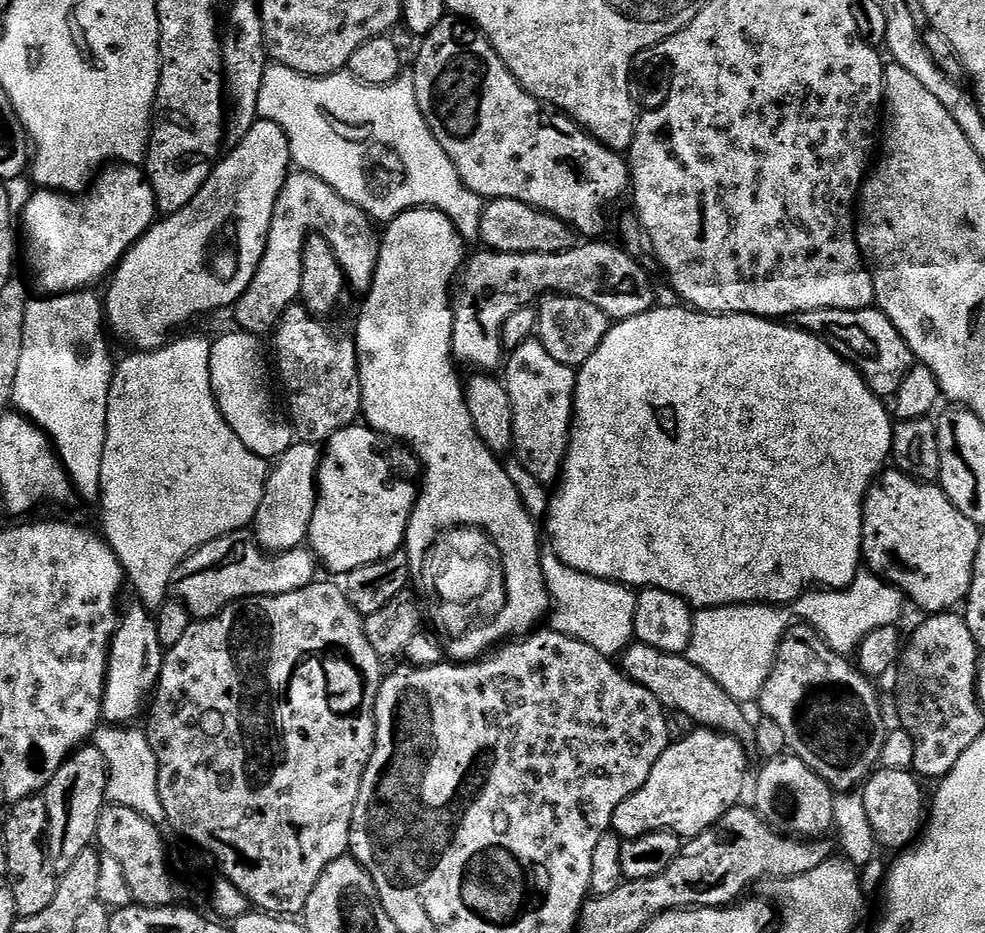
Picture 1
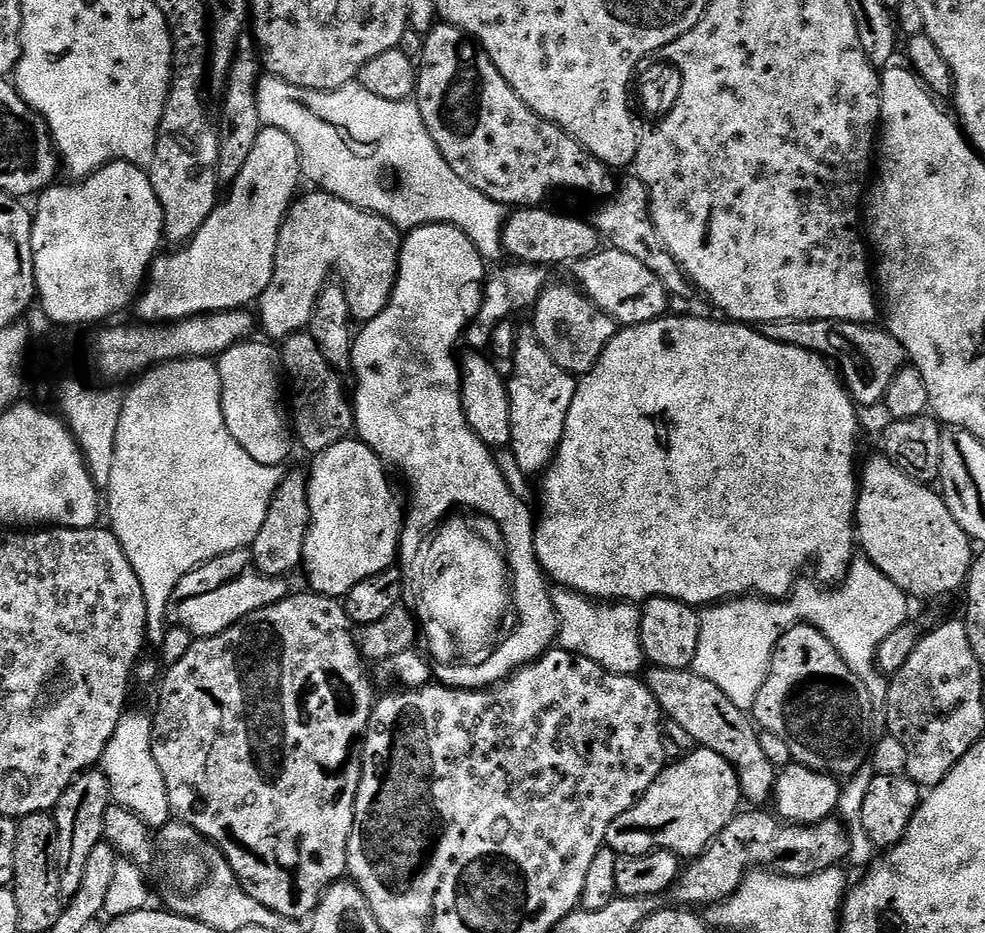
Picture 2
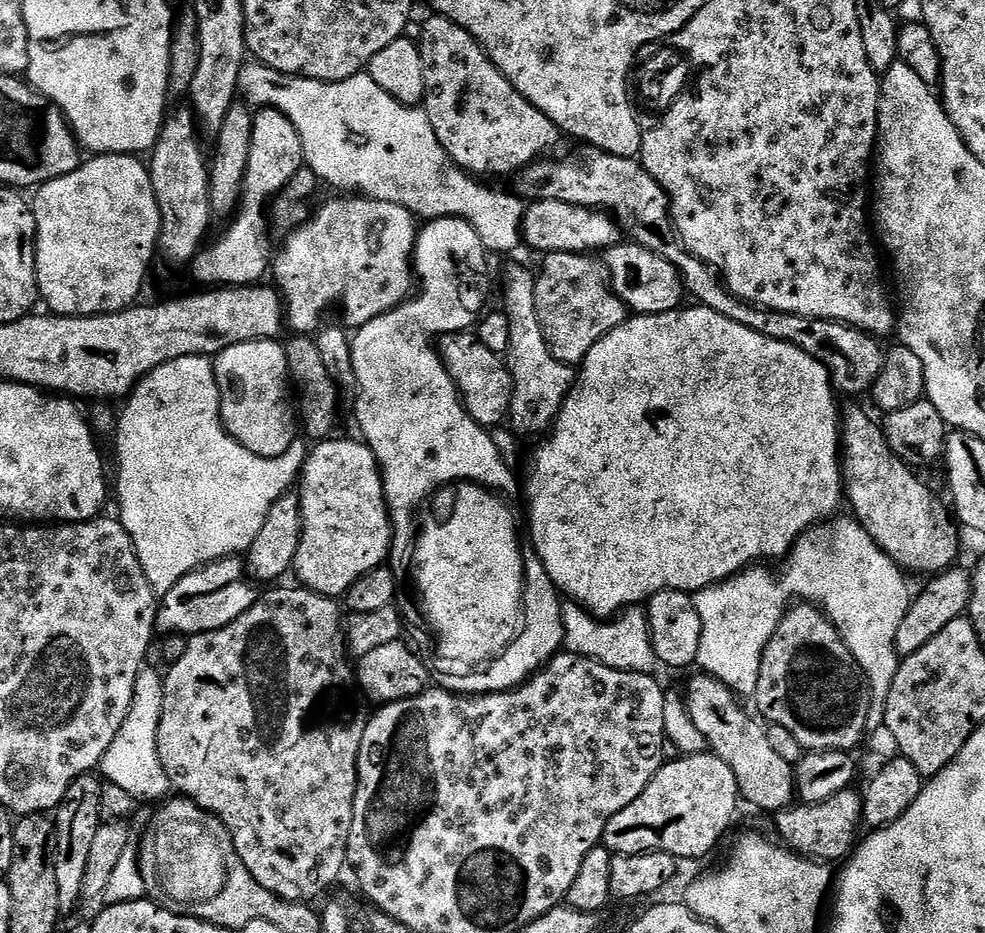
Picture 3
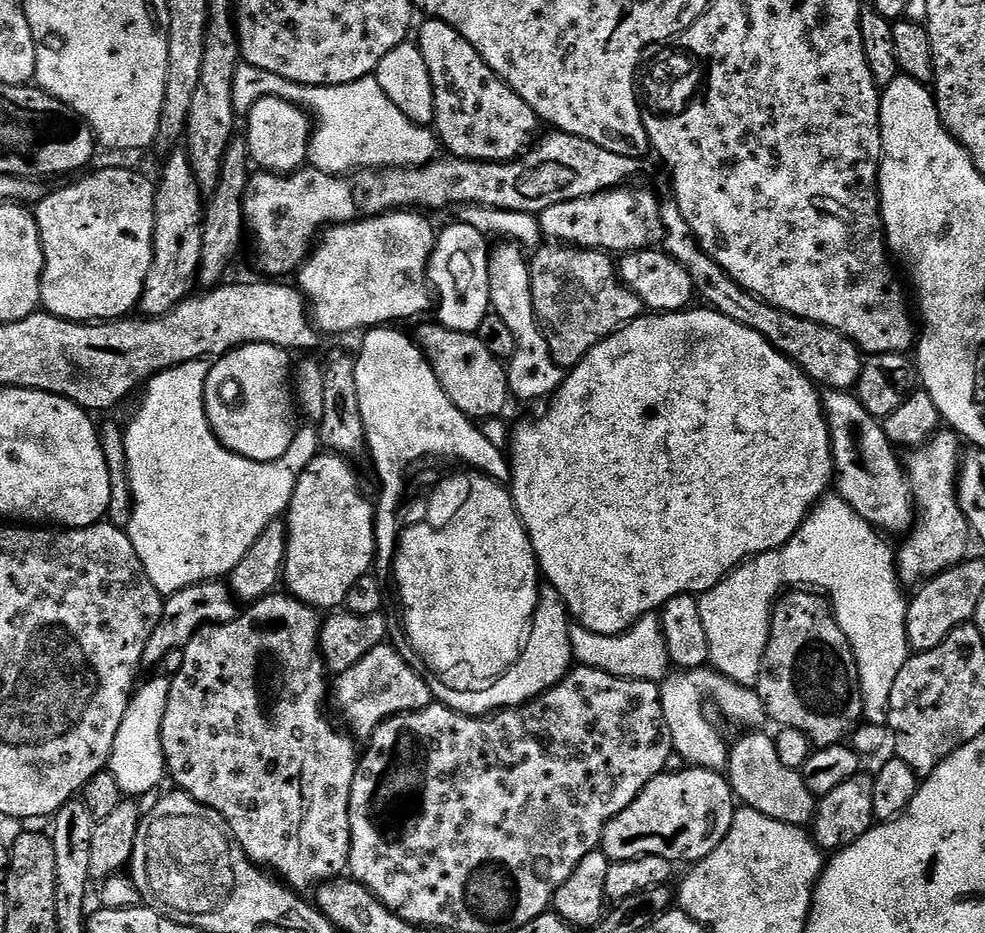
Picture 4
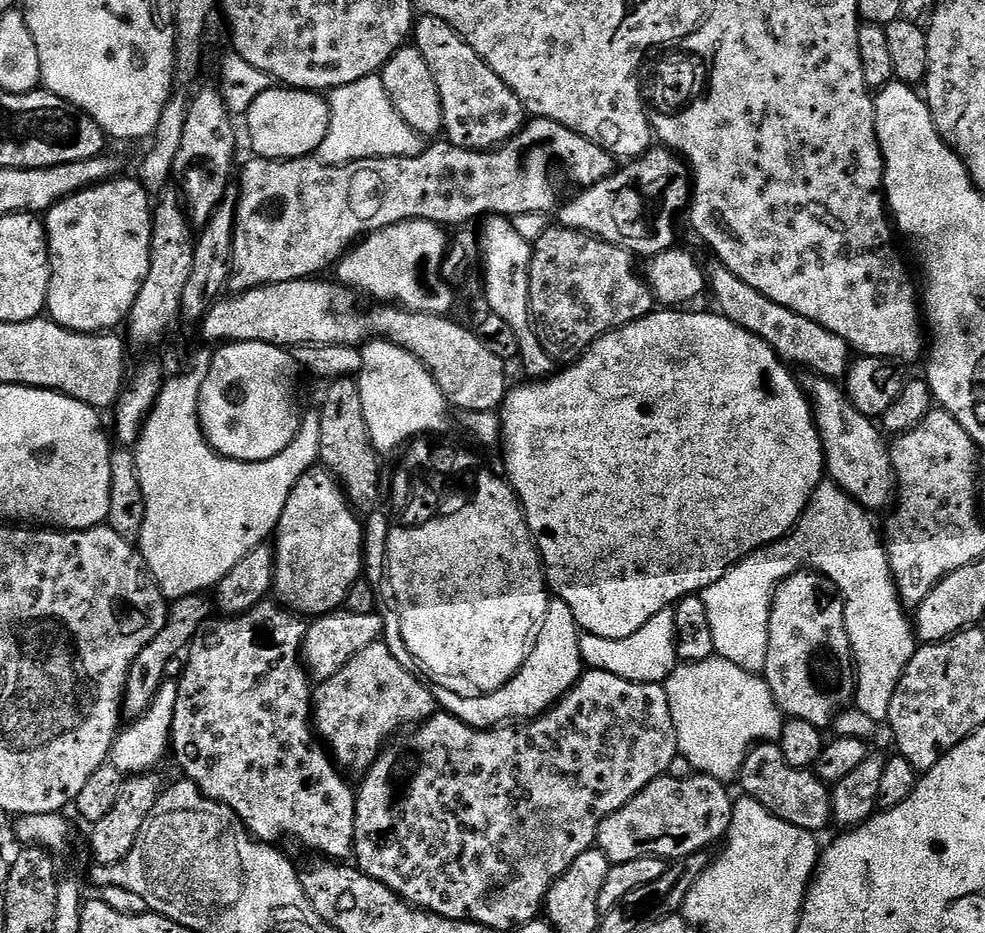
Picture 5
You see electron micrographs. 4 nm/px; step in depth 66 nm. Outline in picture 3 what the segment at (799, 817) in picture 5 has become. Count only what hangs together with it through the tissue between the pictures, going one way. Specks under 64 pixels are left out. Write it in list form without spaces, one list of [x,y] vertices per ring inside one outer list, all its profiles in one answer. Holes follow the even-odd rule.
[[[699,675],[689,682],[686,695],[686,707],[694,726],[698,726],[702,738],[706,738],[708,748],[734,770],[738,790],[745,801],[748,799],[754,807],[769,814],[785,811],[793,803],[792,795],[795,797],[798,792],[793,765],[783,760],[773,737],[771,740],[764,733],[765,725],[755,715],[744,713],[740,705],[743,703],[732,689],[713,676]]]

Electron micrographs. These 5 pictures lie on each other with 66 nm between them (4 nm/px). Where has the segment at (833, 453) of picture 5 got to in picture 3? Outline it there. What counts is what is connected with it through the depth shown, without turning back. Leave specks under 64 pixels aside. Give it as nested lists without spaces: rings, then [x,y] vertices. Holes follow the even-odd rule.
[[[844,408],[842,412],[842,419],[840,421],[840,442],[842,445],[842,492],[846,497],[846,504],[852,507],[851,515],[861,524],[866,530],[866,534],[870,534],[870,538],[874,538],[876,543],[881,550],[889,556],[899,568],[905,573],[911,574],[911,572],[928,572],[927,574],[939,574],[945,572],[947,568],[953,567],[957,563],[956,555],[960,552],[960,536],[956,533],[957,525],[954,523],[953,517],[943,512],[942,509],[936,505],[936,500],[932,497],[932,492],[915,476],[913,469],[909,465],[905,464],[904,461],[900,460],[895,454],[894,450],[890,450],[890,446],[886,442],[884,437],[884,429],[879,423],[876,424],[863,412],[860,408]]]

